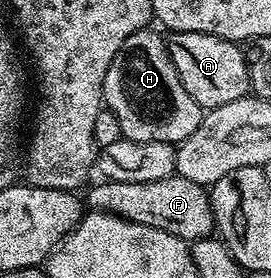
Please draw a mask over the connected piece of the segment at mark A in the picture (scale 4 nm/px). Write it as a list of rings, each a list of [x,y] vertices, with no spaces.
[[[171,32],[166,41],[169,58],[177,70],[177,78],[181,78],[181,86],[189,90],[200,108],[210,110],[225,106],[225,102],[240,100],[248,95],[251,79],[247,58],[244,49],[236,41],[196,32]]]

